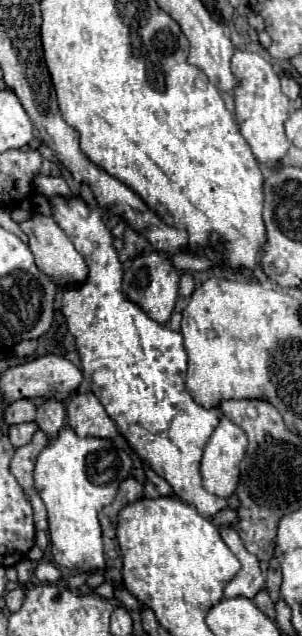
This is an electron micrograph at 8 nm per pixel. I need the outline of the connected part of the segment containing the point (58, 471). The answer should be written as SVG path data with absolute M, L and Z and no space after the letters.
M64 427L56 439L38 455L34 469L34 485L48 509L50 551L60 567L68 569L104 569L104 547L98 511L110 505L120 483L130 475L132 461L118 451L108 439L78 437L70 427Z

